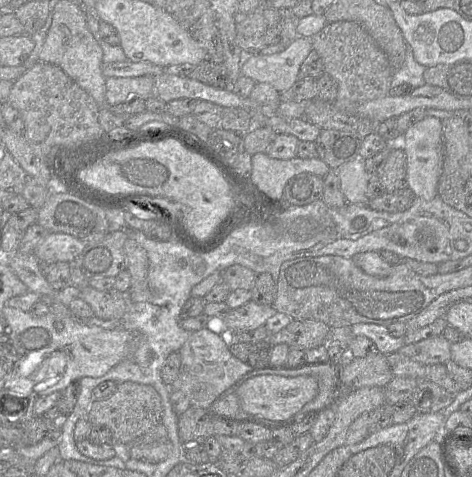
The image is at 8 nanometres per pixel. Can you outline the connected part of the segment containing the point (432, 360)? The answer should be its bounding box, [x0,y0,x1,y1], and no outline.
[397,335,451,366]

